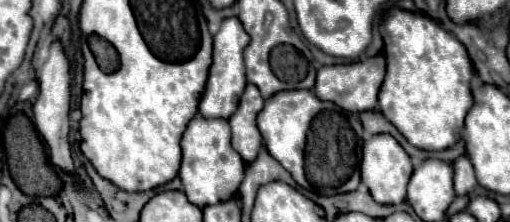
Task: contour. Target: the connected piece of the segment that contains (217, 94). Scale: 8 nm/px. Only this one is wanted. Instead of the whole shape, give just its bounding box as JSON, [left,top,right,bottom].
[200,17,250,119]

